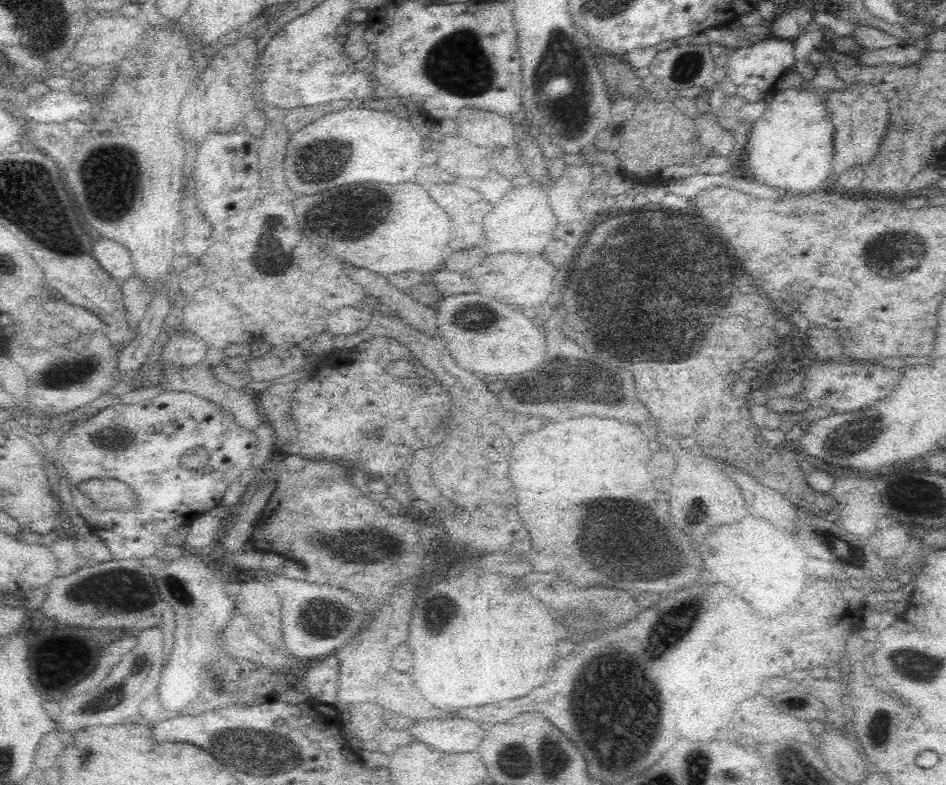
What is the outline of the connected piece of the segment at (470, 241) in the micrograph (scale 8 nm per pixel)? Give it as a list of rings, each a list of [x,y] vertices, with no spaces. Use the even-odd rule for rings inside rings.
[[[436,184],[432,186],[430,196],[452,220],[449,245],[455,246],[456,250],[476,246],[480,234],[484,234],[482,218],[492,206],[476,190],[454,184]]]

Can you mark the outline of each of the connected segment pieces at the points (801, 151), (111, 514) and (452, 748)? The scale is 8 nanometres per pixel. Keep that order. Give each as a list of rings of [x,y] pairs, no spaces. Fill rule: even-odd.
[[[797,87],[775,93],[747,135],[744,168],[748,169],[748,177],[783,194],[784,190],[808,194],[827,188],[834,156],[834,125],[826,117],[824,98],[826,91],[822,88],[800,90]]]
[[[184,391],[162,392],[155,398],[150,398],[134,405],[124,405],[121,403],[114,404],[114,406],[110,406],[110,408],[104,408],[104,410],[91,412],[88,418],[80,421],[80,424],[82,424],[82,428],[80,428],[78,432],[76,432],[76,428],[66,428],[66,436],[62,436],[62,442],[58,444],[58,449],[56,450],[56,460],[58,460],[59,464],[62,464],[60,471],[62,472],[62,470],[64,470],[64,472],[68,474],[68,476],[65,477],[73,499],[73,505],[76,507],[76,510],[78,510],[79,515],[84,518],[85,524],[89,528],[89,533],[98,536],[98,538],[106,544],[106,547],[111,551],[110,553],[112,553],[112,559],[121,561],[128,559],[146,560],[150,558],[155,560],[156,553],[162,548],[168,546],[166,545],[165,540],[168,536],[170,536],[170,534],[172,534],[172,528],[176,528],[176,526],[180,526],[180,524],[190,522],[190,520],[192,520],[194,516],[198,516],[198,514],[200,514],[200,517],[197,519],[194,518],[194,521],[191,523],[190,530],[186,535],[183,547],[188,548],[190,551],[204,553],[218,543],[218,539],[225,531],[223,518],[225,517],[226,511],[225,506],[219,504],[230,484],[234,483],[243,473],[251,469],[251,462],[255,456],[256,448],[258,447],[258,438],[256,437],[255,432],[251,432],[250,430],[239,426],[232,416],[229,416],[227,412],[220,411],[220,409],[214,406],[210,400],[205,400],[200,396],[192,395],[191,392]],[[195,448],[204,448],[204,452],[210,456],[208,466],[204,466],[204,468],[200,469],[202,472],[188,470],[180,466],[180,457],[188,450],[194,450]],[[104,478],[116,478],[116,480],[122,480],[122,482],[130,486],[130,489],[134,491],[136,498],[138,498],[138,504],[134,506],[134,510],[130,510],[130,512],[100,510],[99,508],[95,508],[93,502],[88,497],[84,496],[78,489],[78,484],[81,482],[91,479],[104,480]]]
[[[420,720],[410,734],[440,752],[474,752],[484,738],[480,726],[472,720]]]

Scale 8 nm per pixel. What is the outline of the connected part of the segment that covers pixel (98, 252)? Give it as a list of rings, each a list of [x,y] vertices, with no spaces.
[[[110,239],[100,240],[94,244],[92,257],[100,263],[100,267],[119,282],[128,280],[134,275],[132,257],[124,245]]]

